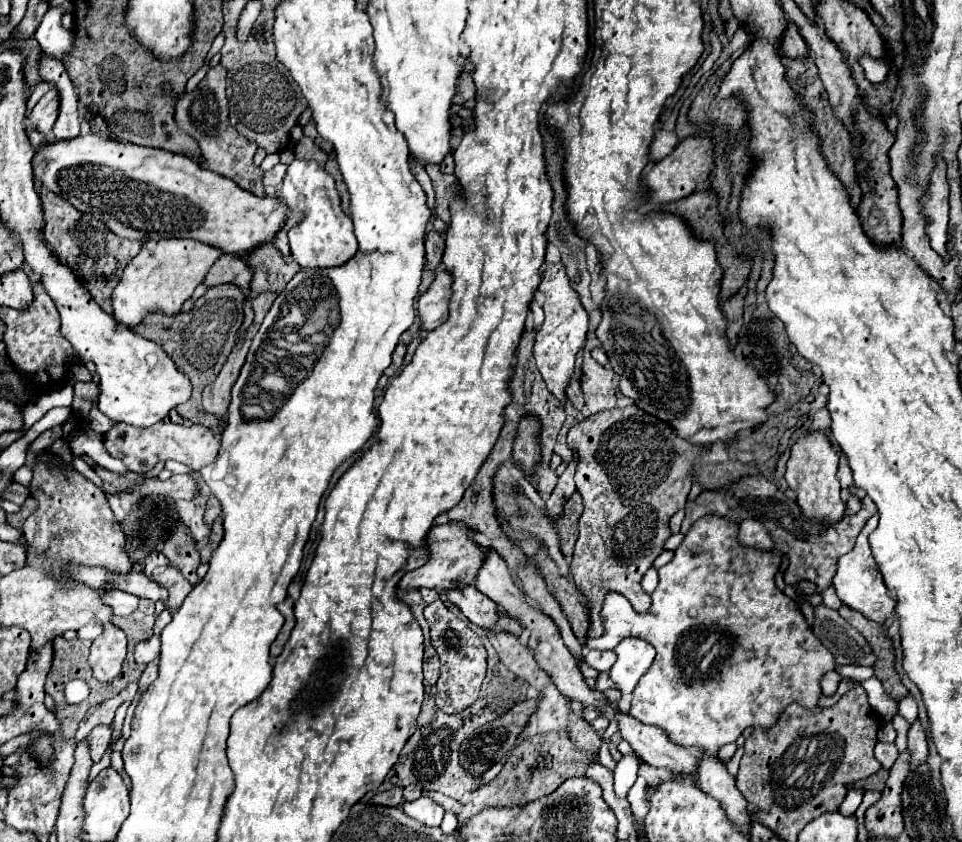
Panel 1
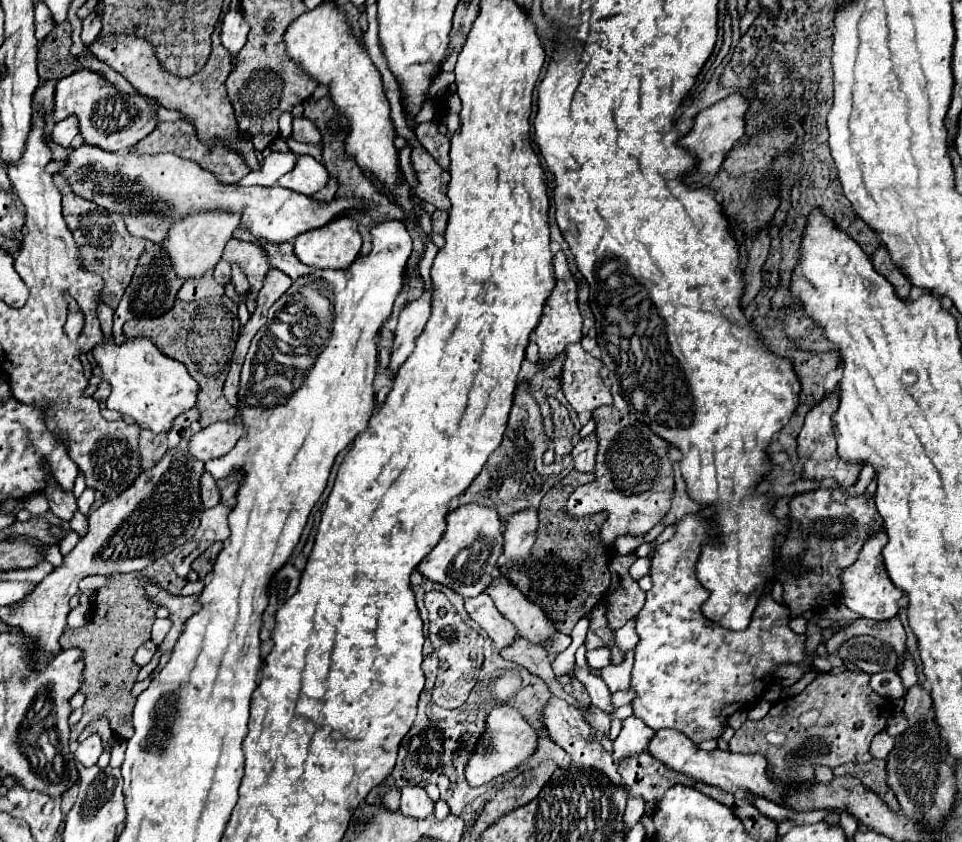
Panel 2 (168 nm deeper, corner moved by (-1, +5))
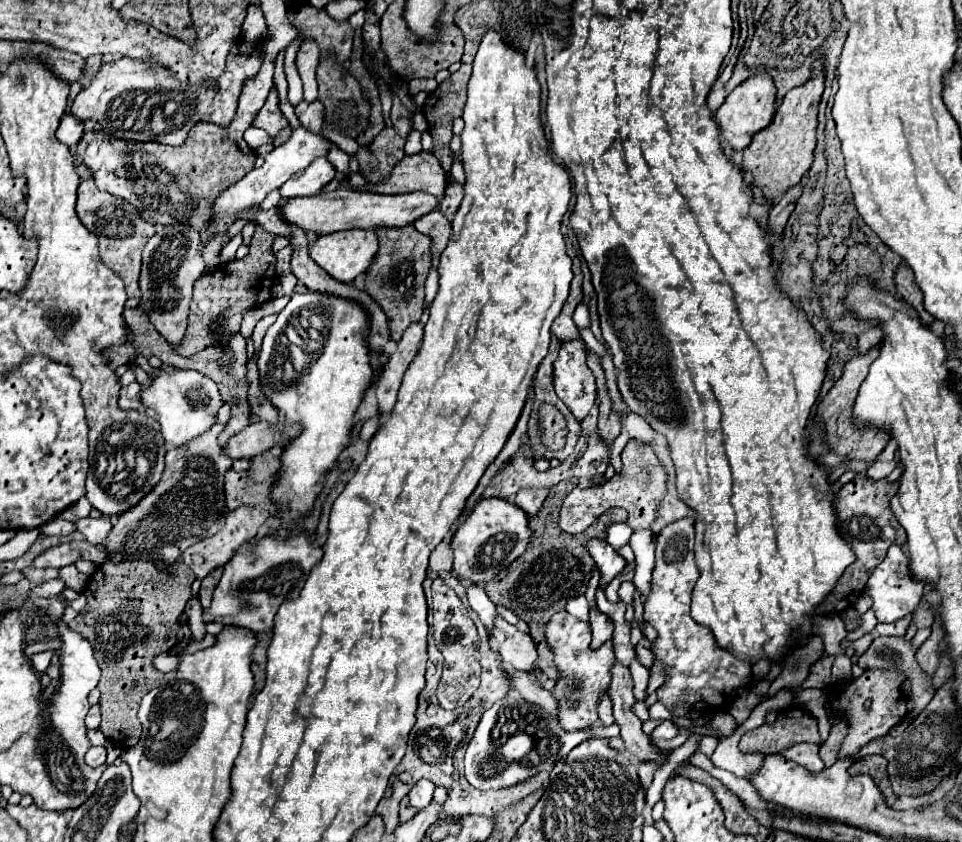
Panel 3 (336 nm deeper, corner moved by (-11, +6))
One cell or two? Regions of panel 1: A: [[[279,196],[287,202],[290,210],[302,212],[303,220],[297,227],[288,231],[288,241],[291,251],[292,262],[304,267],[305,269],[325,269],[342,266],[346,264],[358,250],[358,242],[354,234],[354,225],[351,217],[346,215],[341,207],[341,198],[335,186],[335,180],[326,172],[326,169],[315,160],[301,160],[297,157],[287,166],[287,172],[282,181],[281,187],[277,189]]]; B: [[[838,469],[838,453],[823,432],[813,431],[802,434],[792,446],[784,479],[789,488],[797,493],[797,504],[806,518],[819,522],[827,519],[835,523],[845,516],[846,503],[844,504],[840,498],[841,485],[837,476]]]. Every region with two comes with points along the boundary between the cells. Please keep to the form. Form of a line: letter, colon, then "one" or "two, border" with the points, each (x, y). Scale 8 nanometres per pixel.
A: one
B: one

